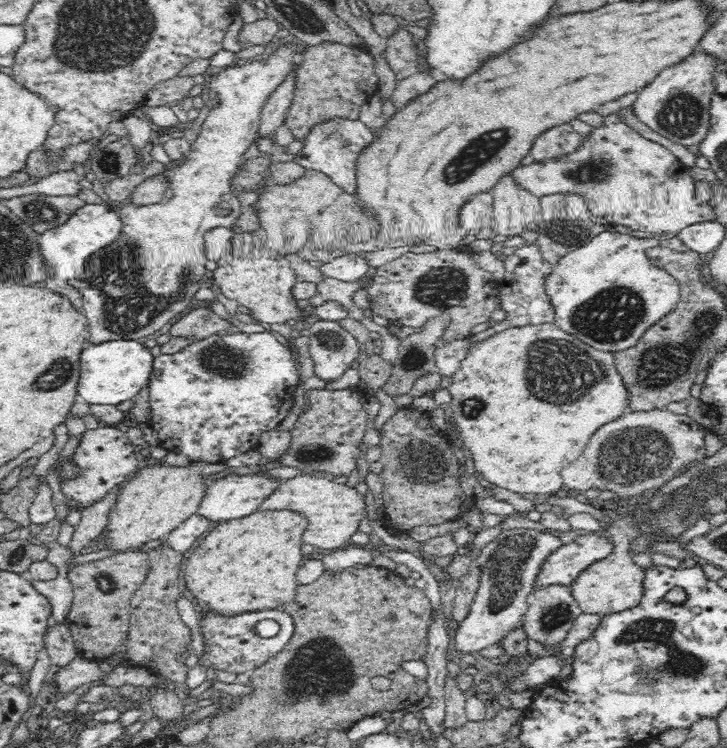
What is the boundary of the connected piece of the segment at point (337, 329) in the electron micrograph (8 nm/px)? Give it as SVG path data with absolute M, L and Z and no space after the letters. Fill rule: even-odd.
M319 320L309 329L309 351L314 362L314 376L318 380L324 380L326 384L332 384L340 380L354 364L354 360L360 361L363 355L358 346L358 340L350 331L347 331L336 321Z

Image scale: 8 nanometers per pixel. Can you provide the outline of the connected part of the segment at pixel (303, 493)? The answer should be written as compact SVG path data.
M318 474L298 475L284 482L278 492L270 496L264 502L260 510L296 509L310 517L310 528L304 534L304 540L308 544L320 550L344 549L350 546L352 536L360 530L364 518L366 518L366 500L364 494L354 487L339 484L329 477L320 477Z

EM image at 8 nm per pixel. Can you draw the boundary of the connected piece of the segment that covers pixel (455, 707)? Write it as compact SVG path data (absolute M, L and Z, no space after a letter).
M448 662L448 669L451 676L446 684L447 695L445 699L445 715L439 724L443 732L452 732L452 730L460 730L469 722L466 714L468 695L458 689L453 677L459 675L462 670L454 662Z

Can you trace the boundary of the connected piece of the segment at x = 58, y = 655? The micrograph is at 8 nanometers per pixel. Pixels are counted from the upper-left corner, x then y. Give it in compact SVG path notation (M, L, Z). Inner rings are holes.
M66 621L50 624L44 632L43 642L52 665L66 666L67 662L78 656L71 627Z

